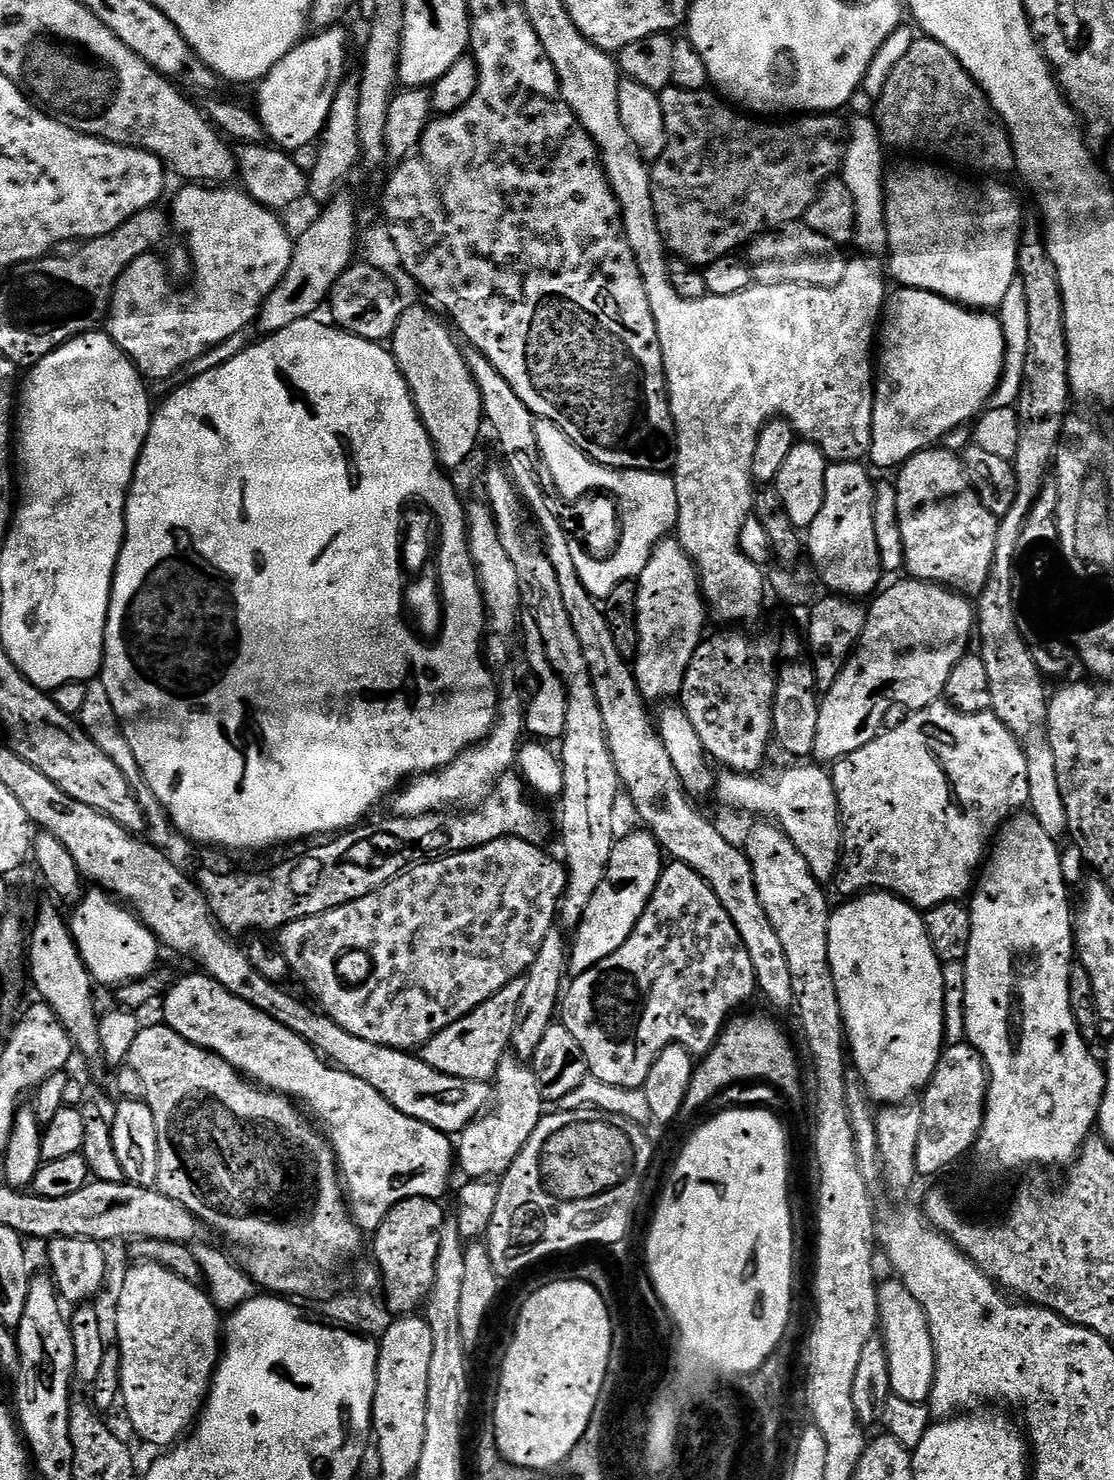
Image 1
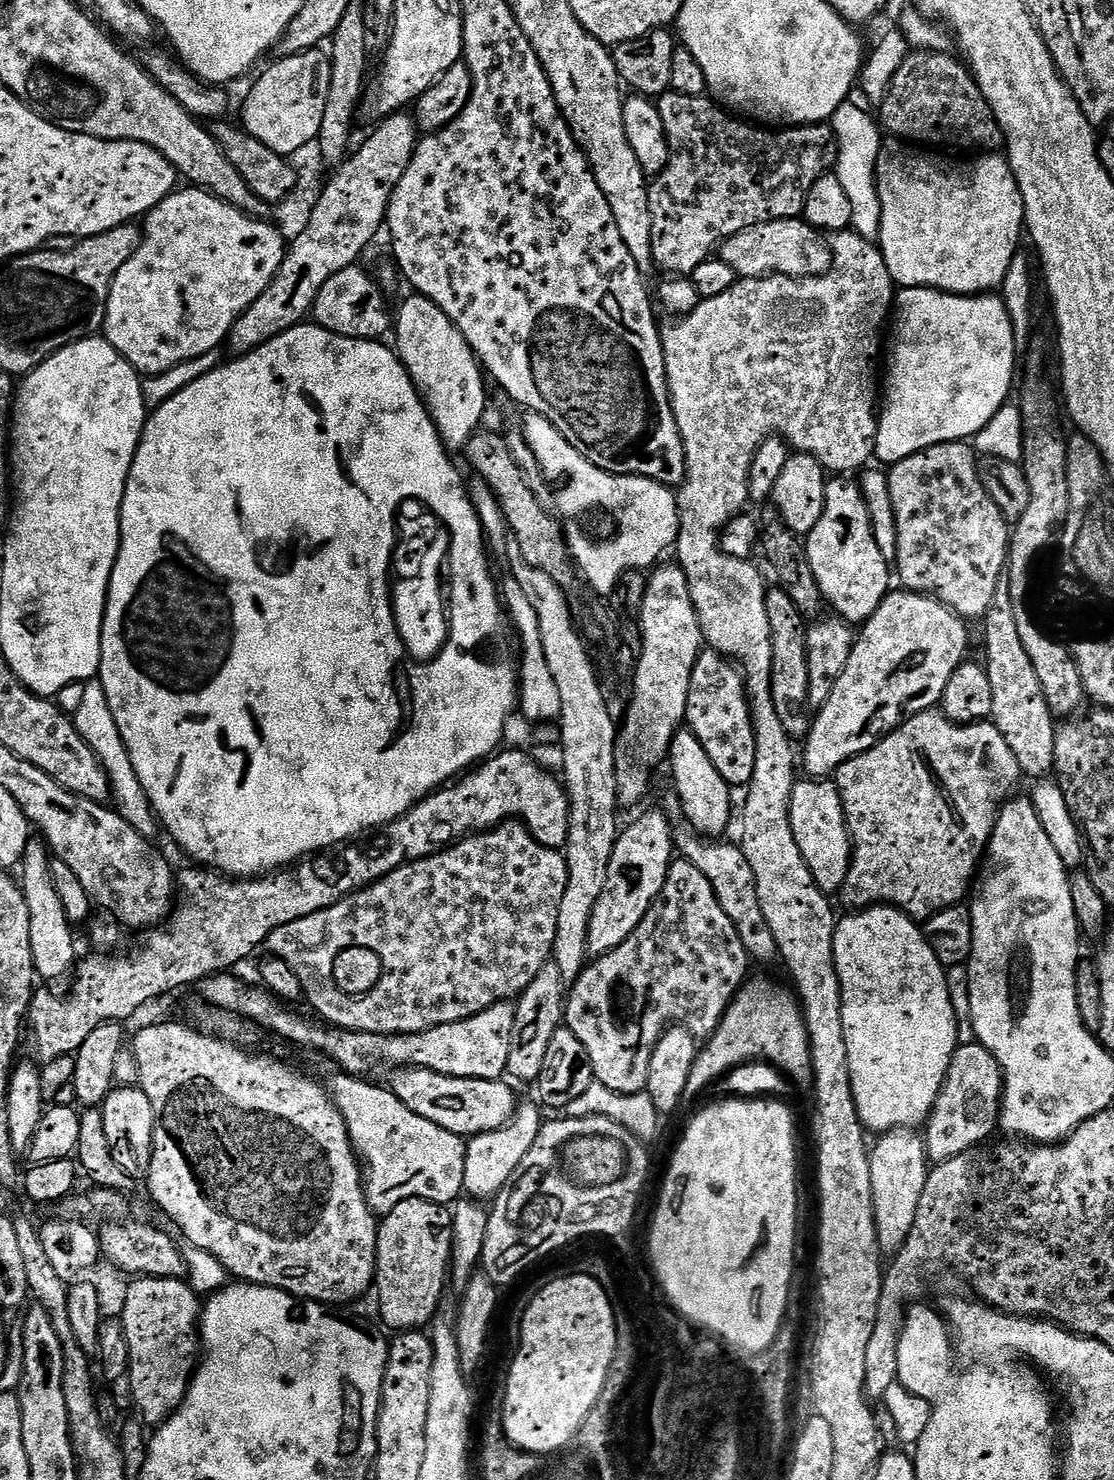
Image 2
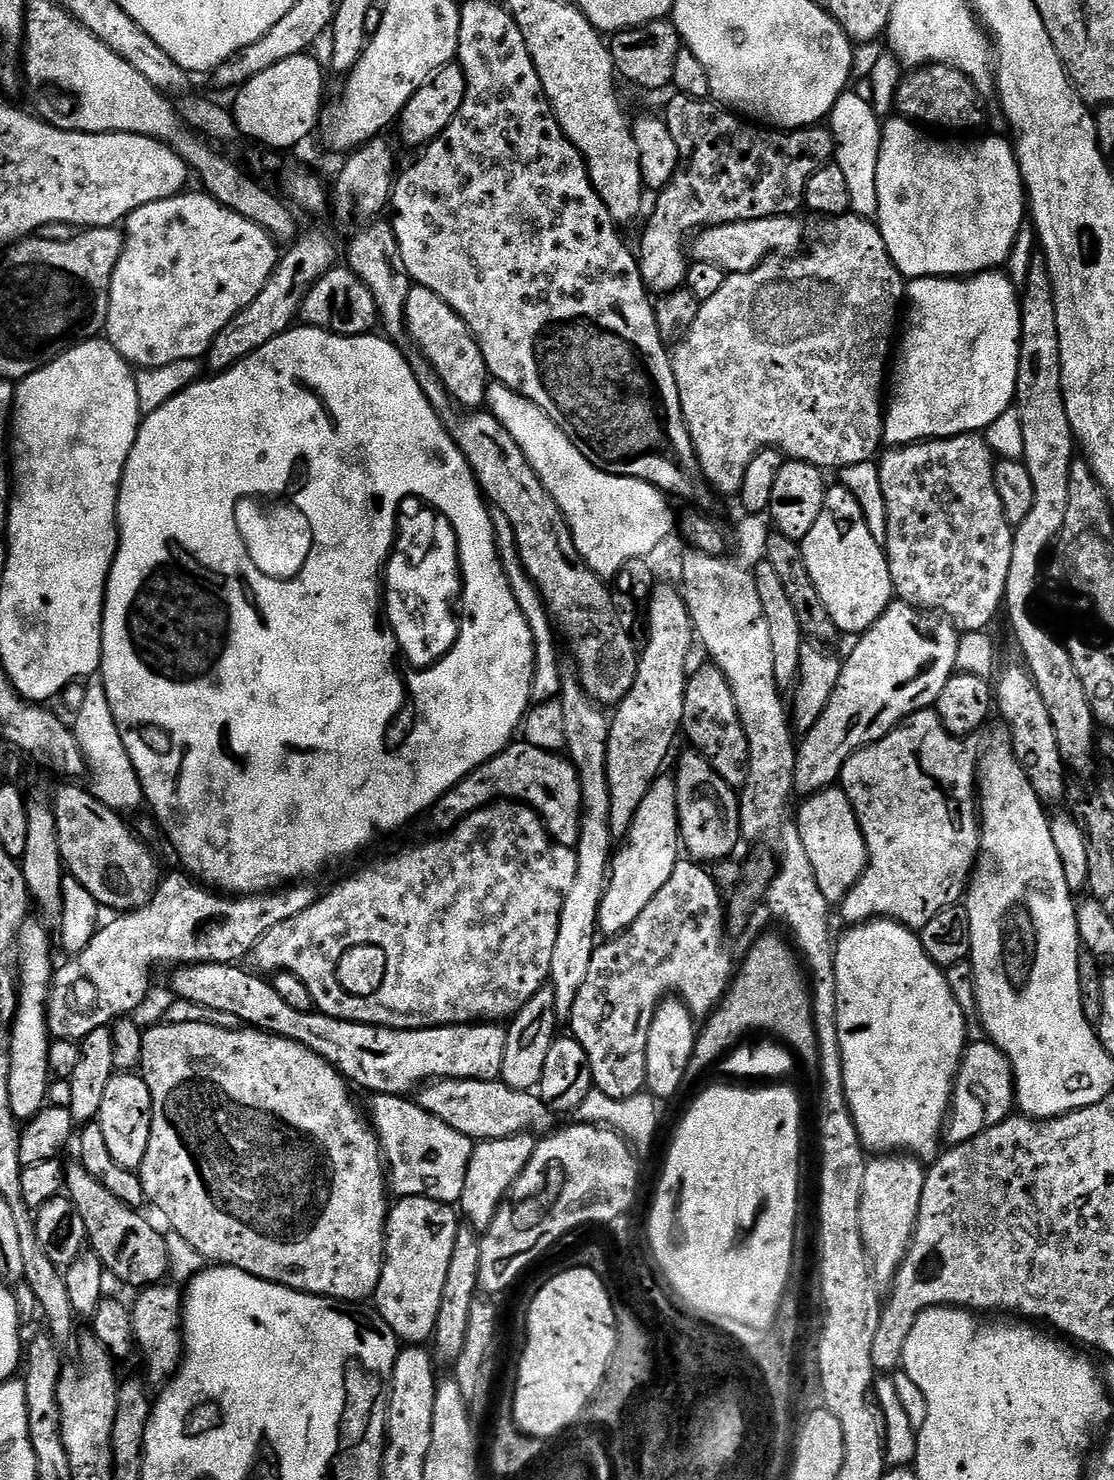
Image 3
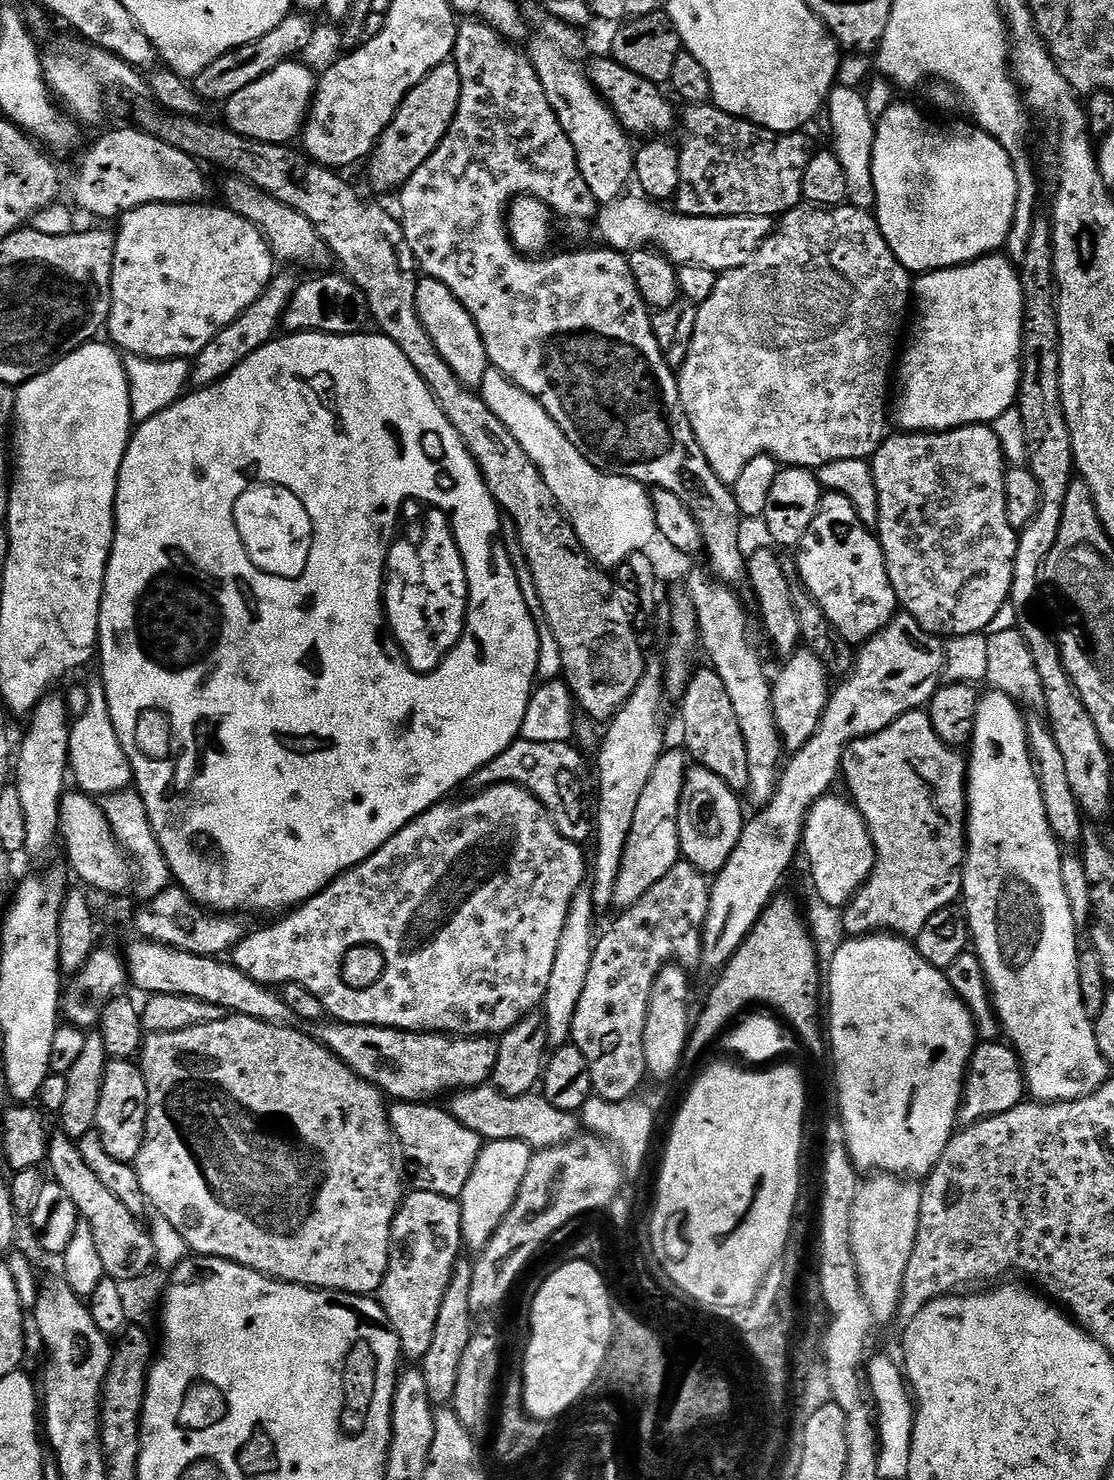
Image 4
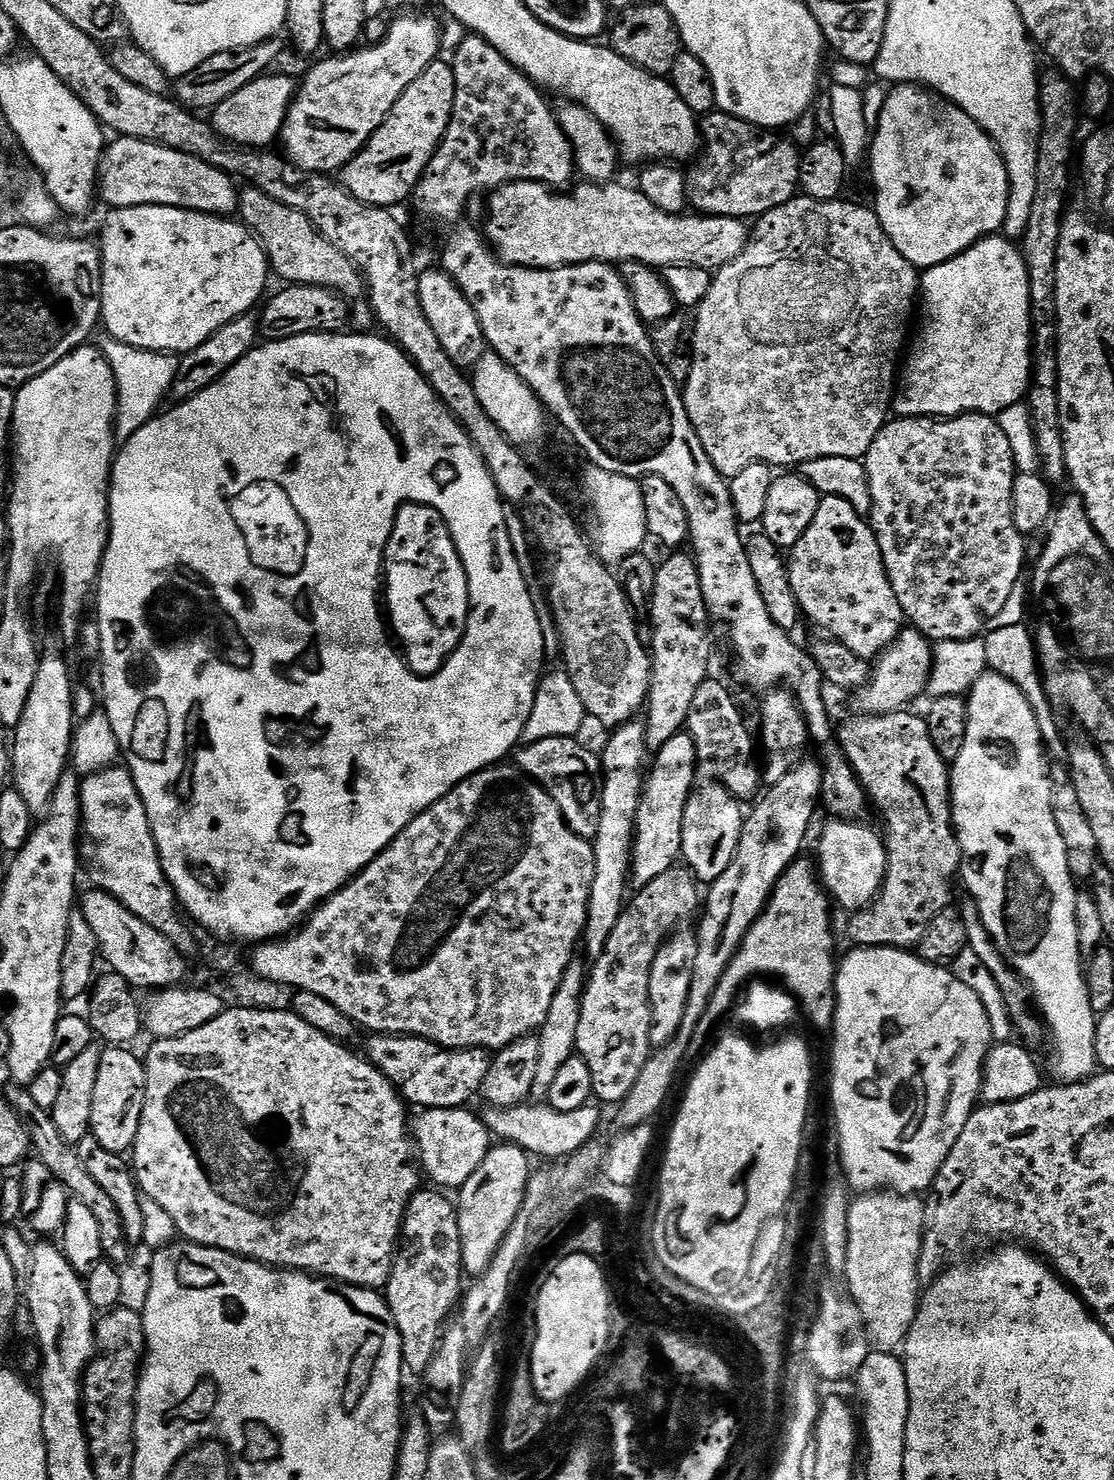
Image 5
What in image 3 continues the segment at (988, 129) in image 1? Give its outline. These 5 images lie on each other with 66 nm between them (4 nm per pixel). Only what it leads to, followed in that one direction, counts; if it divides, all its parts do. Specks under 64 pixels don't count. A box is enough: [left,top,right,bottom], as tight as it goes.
[894,64,984,132]

